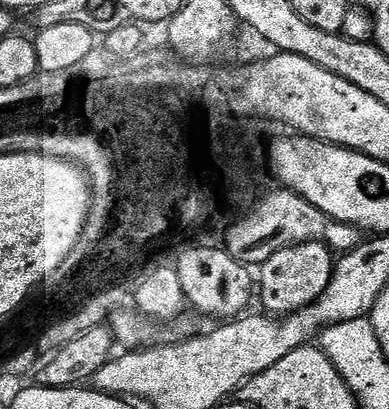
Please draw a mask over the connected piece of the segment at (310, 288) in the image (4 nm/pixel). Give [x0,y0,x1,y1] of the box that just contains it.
[258,241,333,319]

